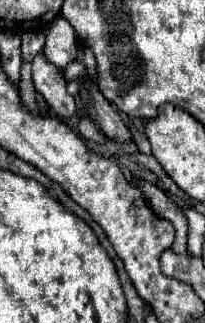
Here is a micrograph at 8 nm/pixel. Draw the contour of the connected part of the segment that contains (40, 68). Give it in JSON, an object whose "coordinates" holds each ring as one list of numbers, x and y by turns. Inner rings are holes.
{"coordinates":[[42,52,36,54,32,60,32,80,36,90,46,98,50,108,60,118,68,118,74,114,76,110,74,96,70,96,66,90,66,80,62,70,52,62,48,62]]}

